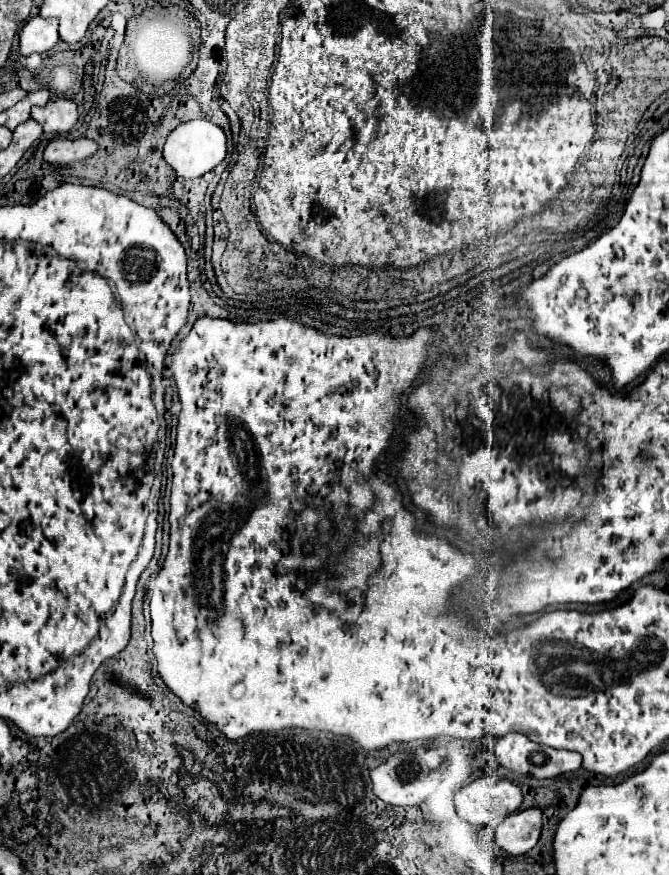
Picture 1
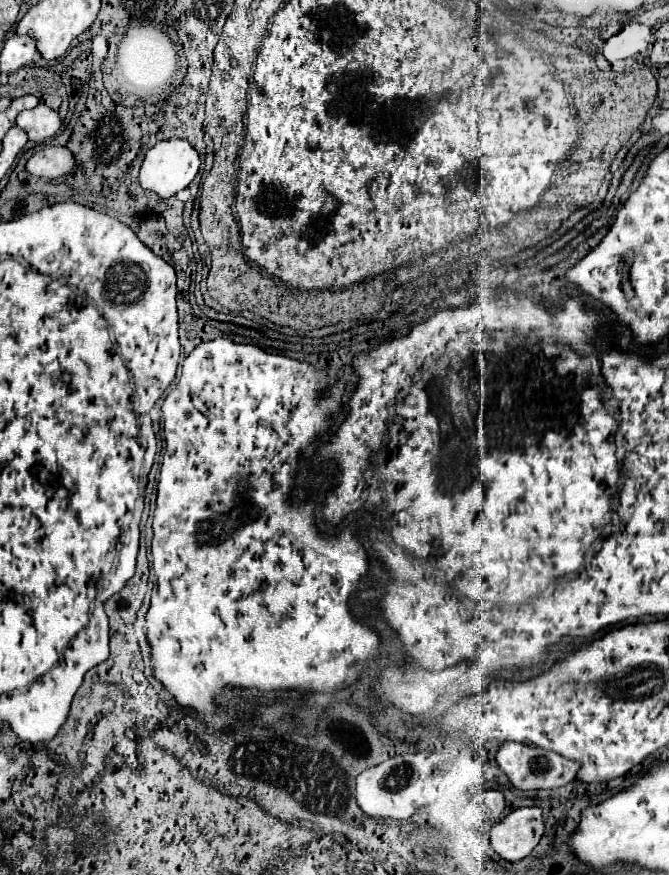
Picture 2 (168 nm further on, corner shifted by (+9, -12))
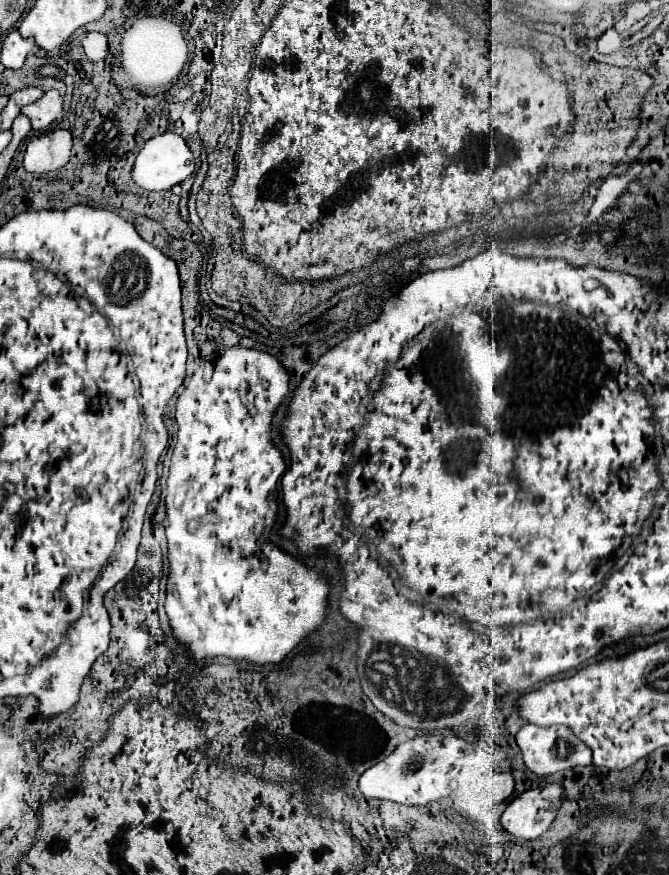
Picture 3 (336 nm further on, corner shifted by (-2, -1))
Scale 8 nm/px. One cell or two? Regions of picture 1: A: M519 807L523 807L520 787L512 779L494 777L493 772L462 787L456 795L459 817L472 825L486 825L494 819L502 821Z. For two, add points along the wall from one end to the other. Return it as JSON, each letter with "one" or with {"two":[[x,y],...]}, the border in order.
{"A":"one"}

